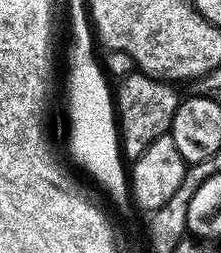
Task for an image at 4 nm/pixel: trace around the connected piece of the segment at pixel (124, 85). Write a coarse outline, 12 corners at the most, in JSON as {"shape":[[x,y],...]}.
{"shape":[[134,72],[115,90],[122,155],[169,132],[179,94]]}

